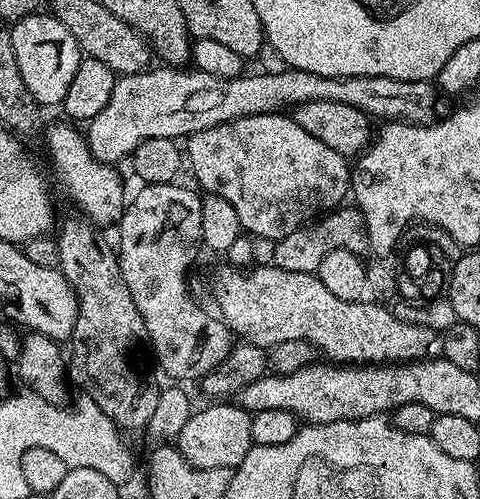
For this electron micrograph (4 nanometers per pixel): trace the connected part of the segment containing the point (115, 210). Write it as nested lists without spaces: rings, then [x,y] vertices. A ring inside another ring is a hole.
[[[68,122],[63,123],[54,125],[48,132],[48,156],[56,167],[56,176],[60,179],[61,186],[68,191],[69,198],[81,208],[79,211],[95,225],[105,226],[104,224],[110,223],[111,220],[112,223],[119,221],[126,207],[126,195],[124,196],[124,188],[120,185],[120,176],[115,172],[117,169],[113,165],[105,164],[89,150],[85,133],[76,129],[79,127]]]

